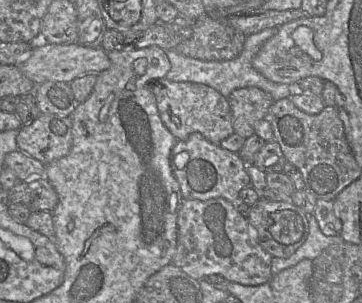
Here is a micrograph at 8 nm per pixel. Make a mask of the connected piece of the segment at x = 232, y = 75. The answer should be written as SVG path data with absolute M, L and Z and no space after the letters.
M279 27L266 28L246 37L243 50L232 60L226 61L203 61L191 57L186 57L176 50L165 51L170 62L170 70L166 78L173 82L194 82L212 87L225 98L228 98L232 91L239 88L257 87L271 95L274 101L282 98L290 98L294 93L295 86L274 83L266 79L252 66L252 59L261 46L271 38Z

